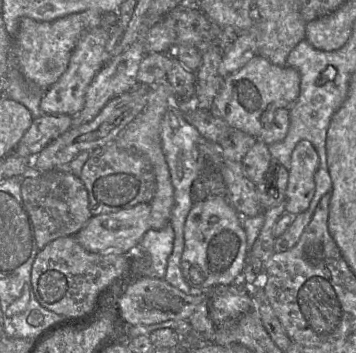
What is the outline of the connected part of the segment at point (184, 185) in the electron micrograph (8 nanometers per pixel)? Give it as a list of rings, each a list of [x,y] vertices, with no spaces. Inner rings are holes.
[[[177,101],[173,106],[169,106],[161,121],[161,143],[162,151],[169,168],[172,186],[174,188],[174,205],[170,216],[170,225],[174,231],[174,242],[172,252],[168,258],[164,280],[177,289],[181,288],[180,291],[183,293],[191,295],[210,291],[192,288],[184,279],[180,267],[180,261],[184,250],[185,221],[194,204],[190,194],[191,186],[194,180],[199,178],[197,146],[200,138],[203,137],[198,130],[184,119],[183,113],[179,109],[179,102]]]

